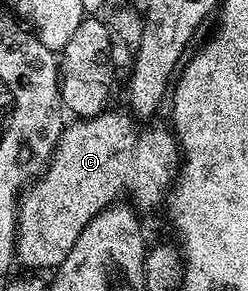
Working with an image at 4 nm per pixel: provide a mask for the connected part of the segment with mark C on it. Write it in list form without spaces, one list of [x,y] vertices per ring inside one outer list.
[[[106,109],[89,118],[78,118],[62,130],[57,148],[44,171],[22,190],[17,200],[17,250],[16,258],[29,267],[55,269],[71,253],[71,245],[79,241],[79,233],[87,229],[87,221],[105,207],[127,196],[128,202],[138,212],[153,211],[164,204],[179,166],[179,148],[172,130],[137,132],[138,124],[129,113],[120,115]]]

